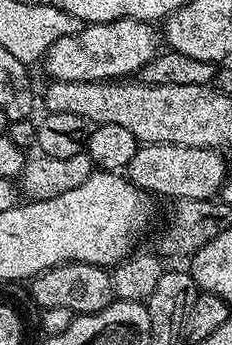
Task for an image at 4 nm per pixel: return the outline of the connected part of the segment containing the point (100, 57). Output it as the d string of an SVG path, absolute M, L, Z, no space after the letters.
M120 19L82 26L80 31L61 37L47 49L43 66L50 75L48 78L54 83L104 83L136 76L143 65L159 54L159 31L153 27L156 26L152 22L139 19Z

